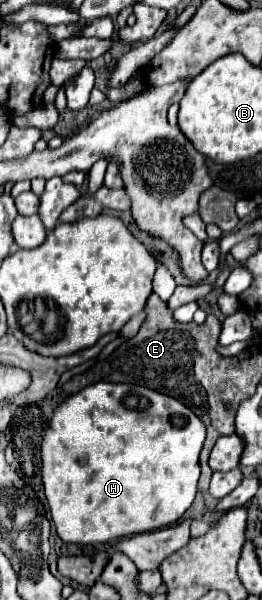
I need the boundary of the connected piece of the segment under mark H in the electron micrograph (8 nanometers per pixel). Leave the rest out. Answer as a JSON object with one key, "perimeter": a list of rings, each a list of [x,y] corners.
{"perimeter":[[[99,381],[93,383],[85,389],[81,389],[79,393],[67,397],[61,405],[57,405],[57,409],[53,411],[53,417],[49,421],[49,429],[43,435],[41,441],[41,477],[43,477],[43,489],[45,489],[45,497],[49,501],[51,507],[51,517],[55,523],[55,529],[59,533],[59,537],[65,543],[81,543],[81,545],[89,545],[89,543],[107,543],[107,541],[117,541],[123,537],[131,537],[137,533],[145,533],[145,531],[155,531],[161,527],[167,527],[175,521],[179,521],[183,517],[183,513],[191,507],[195,493],[197,493],[197,481],[199,481],[199,453],[205,441],[205,425],[201,423],[201,419],[189,409],[185,407],[181,401],[157,393],[153,389],[141,387],[141,385],[129,385],[129,383],[107,383],[107,381]]]}

